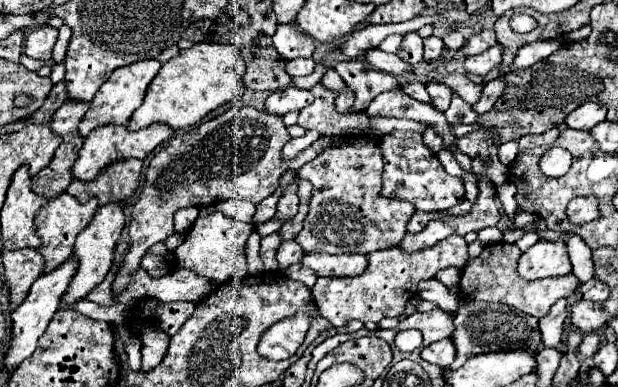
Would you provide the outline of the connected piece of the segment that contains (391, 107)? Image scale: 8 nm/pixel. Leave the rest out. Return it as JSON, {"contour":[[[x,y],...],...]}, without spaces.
{"contour":[[[393,89],[393,91],[385,91],[381,95],[377,95],[369,109],[365,111],[371,117],[399,117],[399,119],[415,119],[415,121],[423,121],[429,123],[439,135],[443,135],[445,139],[445,149],[449,149],[449,145],[453,143],[453,133],[449,129],[449,123],[445,121],[443,113],[437,113],[437,109],[433,109],[427,103],[419,103],[415,99],[411,99],[409,95],[405,95],[401,89]]]}

